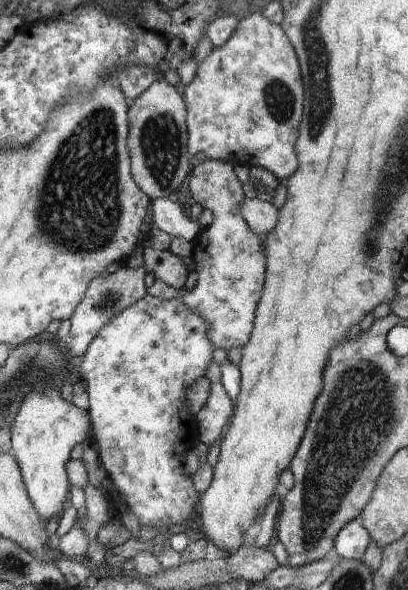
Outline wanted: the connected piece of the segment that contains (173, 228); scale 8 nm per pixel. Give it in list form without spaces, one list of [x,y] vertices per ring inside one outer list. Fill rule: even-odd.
[[[157,198],[152,201],[150,218],[151,226],[190,242],[199,231],[198,223],[187,217],[184,209],[169,198]]]

